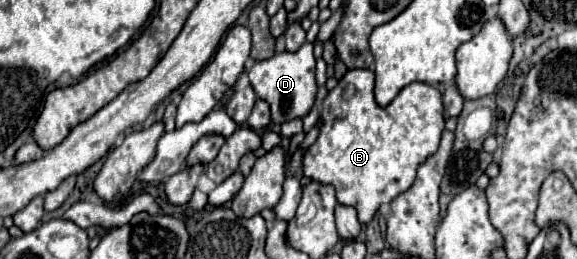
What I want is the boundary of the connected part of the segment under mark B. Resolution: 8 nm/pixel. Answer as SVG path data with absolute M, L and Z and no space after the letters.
M349 70L339 80L339 84L323 100L323 126L319 138L303 156L303 176L311 182L333 184L339 204L353 206L363 226L373 220L381 204L391 202L395 196L411 188L417 168L437 152L441 132L445 128L443 100L441 92L435 86L411 82L397 94L397 98L387 108L381 108L373 98L373 82L375 74L371 70Z

